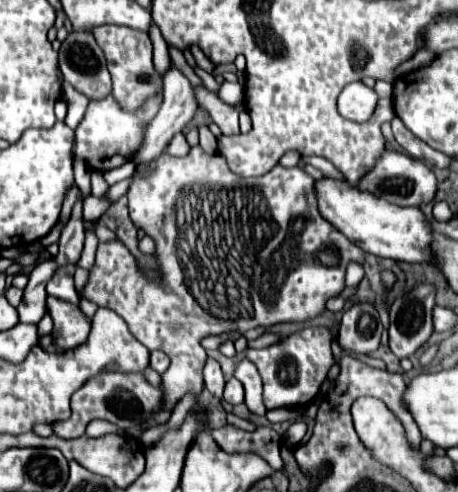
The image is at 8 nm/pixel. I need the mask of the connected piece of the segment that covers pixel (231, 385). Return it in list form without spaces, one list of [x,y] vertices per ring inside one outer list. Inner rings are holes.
[[[230,379],[226,383],[226,389],[224,389],[224,401],[228,401],[230,405],[240,405],[244,403],[244,387],[238,379]]]

